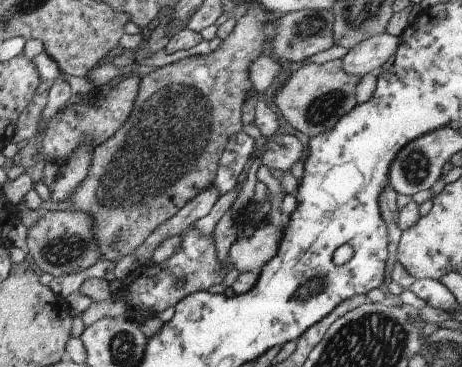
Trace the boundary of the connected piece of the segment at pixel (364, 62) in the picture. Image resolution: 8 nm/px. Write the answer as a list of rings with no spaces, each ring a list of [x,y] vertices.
[[[384,32],[363,39],[341,58],[342,69],[350,75],[361,76],[382,67],[396,49],[397,38]]]

